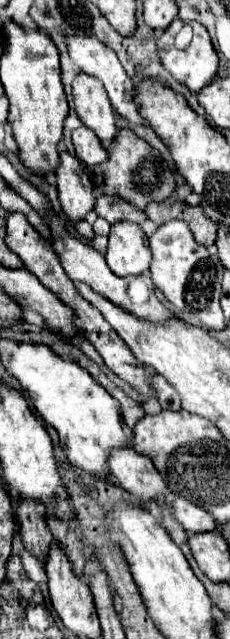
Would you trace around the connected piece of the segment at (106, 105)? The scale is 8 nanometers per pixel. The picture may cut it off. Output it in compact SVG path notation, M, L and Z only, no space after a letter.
M79 73L73 79L73 103L79 119L95 131L95 135L105 141L113 139L117 133L115 111L103 93L103 83L87 73Z

